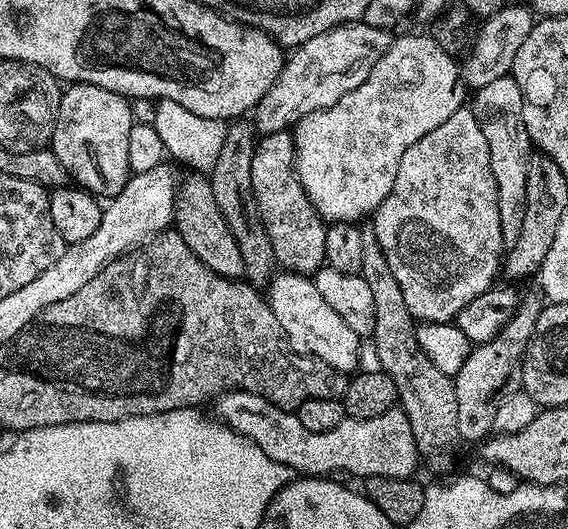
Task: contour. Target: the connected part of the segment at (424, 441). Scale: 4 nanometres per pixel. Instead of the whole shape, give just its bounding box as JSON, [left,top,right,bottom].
[360,224,460,476]

